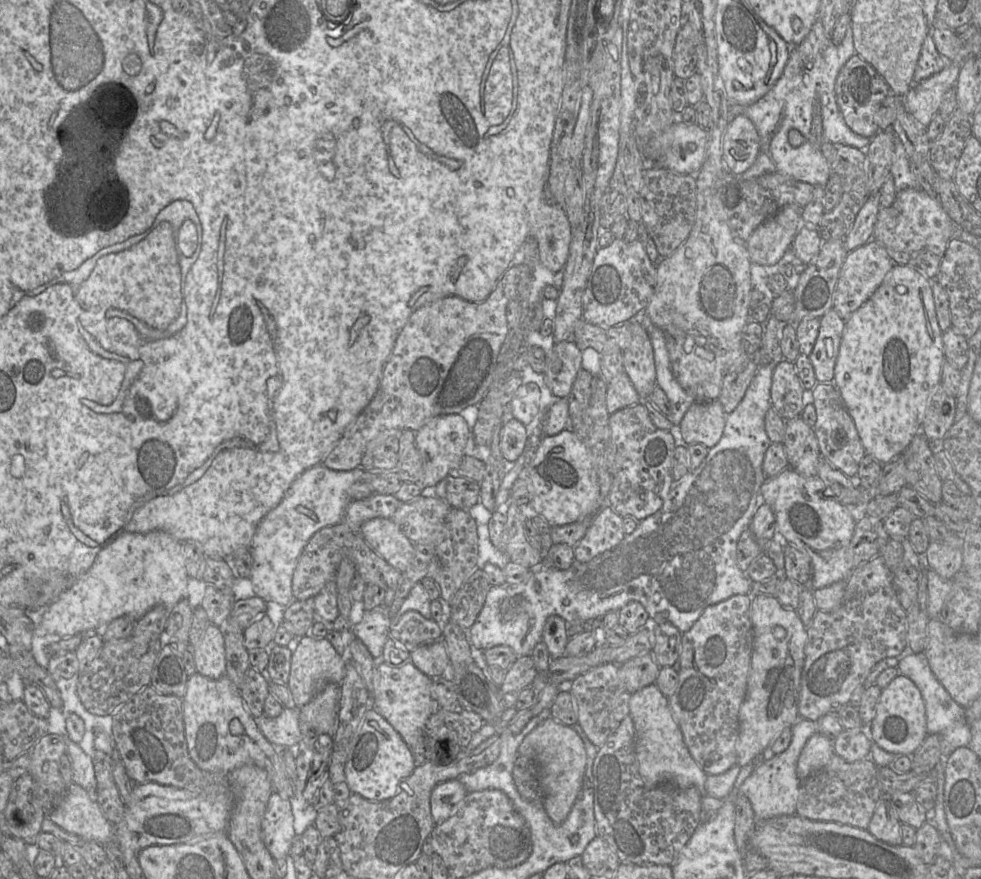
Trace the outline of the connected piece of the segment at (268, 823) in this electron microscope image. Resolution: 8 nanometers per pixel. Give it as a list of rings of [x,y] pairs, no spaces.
[[[273,792],[269,798],[262,824],[262,840],[274,858],[286,858],[296,836],[290,800]]]

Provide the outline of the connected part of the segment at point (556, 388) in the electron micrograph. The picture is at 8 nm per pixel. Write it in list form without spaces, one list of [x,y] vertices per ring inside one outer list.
[[[574,341],[555,343],[546,354],[546,382],[555,398],[568,398],[579,370],[582,351]]]

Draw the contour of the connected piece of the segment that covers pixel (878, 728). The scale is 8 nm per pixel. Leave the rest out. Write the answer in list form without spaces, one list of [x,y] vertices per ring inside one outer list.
[[[898,674],[882,689],[871,724],[871,740],[887,752],[912,755],[927,736],[926,709],[922,695],[915,683]]]

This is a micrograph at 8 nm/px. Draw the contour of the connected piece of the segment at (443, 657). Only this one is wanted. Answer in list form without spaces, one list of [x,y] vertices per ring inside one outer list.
[[[441,639],[422,645],[410,652],[410,661],[430,678],[442,676],[449,664],[447,648]]]

